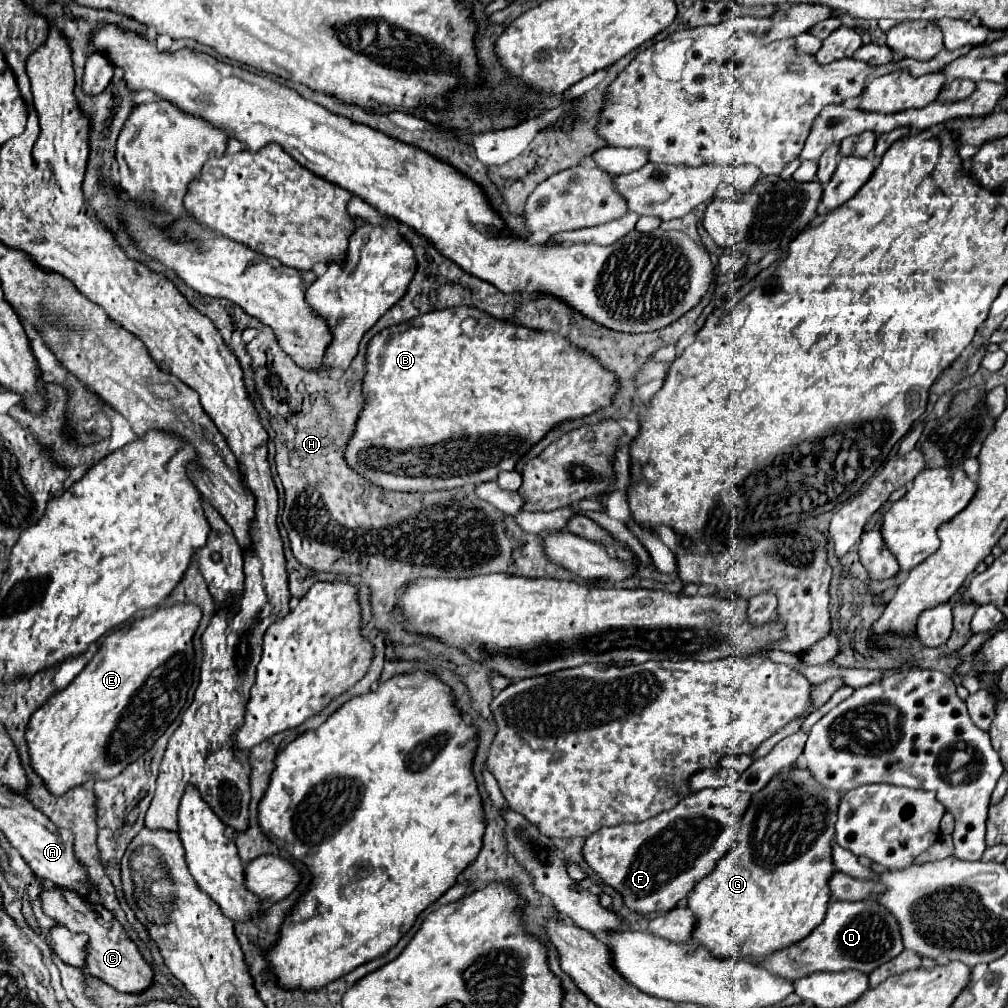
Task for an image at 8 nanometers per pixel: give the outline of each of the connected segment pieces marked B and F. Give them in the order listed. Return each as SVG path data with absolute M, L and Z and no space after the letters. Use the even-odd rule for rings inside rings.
M455 306L455 308L445 308L445 310L435 310L427 312L423 316L411 318L403 324L395 324L391 328L385 328L379 332L369 348L367 348L367 374L363 380L363 398L365 398L365 408L357 420L355 434L347 444L345 460L347 464L363 474L369 482L385 488L385 490L405 490L405 492L425 492L425 490L449 490L449 488L459 488L465 484L483 484L497 480L499 472L503 470L513 470L519 456L523 458L525 452L529 452L531 446L541 442L549 430L559 426L565 420L575 420L589 416L601 408L607 408L613 404L615 396L619 390L619 380L615 380L615 374L607 368L601 368L599 360L571 344L567 338L555 332L535 332L517 324L511 324L501 318L493 318L485 312L479 312L477 308L471 306ZM467 318L473 318L478 322L478 333L476 336L468 336L461 332L461 322Z
M733 786L723 788L705 788L687 798L683 798L675 808L661 812L655 818L635 824L617 824L607 826L587 838L583 846L583 856L589 866L617 892L621 892L625 906L637 912L669 912L681 898L689 896L693 886L707 876L715 862L725 856L725 852L735 844L737 824L749 806L751 796L735 790Z

